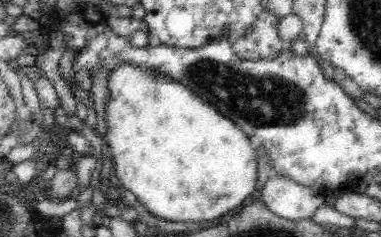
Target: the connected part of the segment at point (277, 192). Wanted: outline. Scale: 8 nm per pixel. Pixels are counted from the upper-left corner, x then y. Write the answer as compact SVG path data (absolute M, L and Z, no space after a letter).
M274 169L269 173L268 181L259 190L257 196L274 215L290 221L312 220L315 211L324 204L324 193L308 186L296 184L288 176L278 176Z

